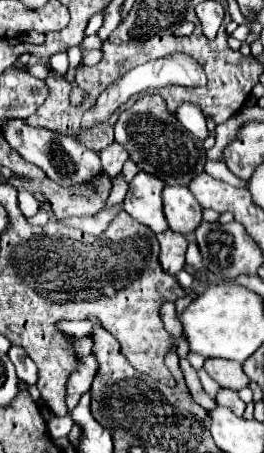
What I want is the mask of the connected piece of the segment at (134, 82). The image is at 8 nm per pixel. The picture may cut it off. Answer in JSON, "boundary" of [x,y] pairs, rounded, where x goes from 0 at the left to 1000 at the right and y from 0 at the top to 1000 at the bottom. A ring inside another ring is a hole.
{"boundary":[[[644,121],[644,126],[614,126],[598,135],[568,135],[523,143],[485,157],[470,170],[455,170],[447,179],[432,179],[424,188],[409,188],[409,196],[371,214],[371,227],[318,254],[318,280],[356,280],[364,272],[409,267],[417,254],[470,232],[500,210],[545,205],[561,196],[614,196],[629,188],[773,188],[780,183],[780,166],[765,161],[765,152],[742,143],[742,135],[720,121]]]}

